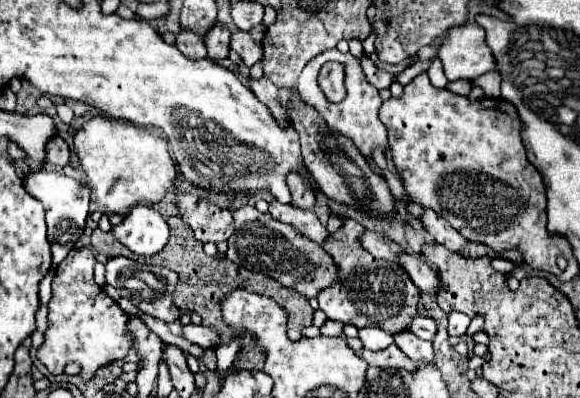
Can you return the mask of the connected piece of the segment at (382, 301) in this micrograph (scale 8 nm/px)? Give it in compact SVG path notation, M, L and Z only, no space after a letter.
M345 220L345 224L331 234L321 248L337 264L337 280L317 294L319 308L329 320L339 320L343 324L353 324L357 328L377 326L389 334L403 332L411 318L419 314L419 288L411 282L407 272L391 260L373 258L361 244L357 236L365 228L357 220Z

